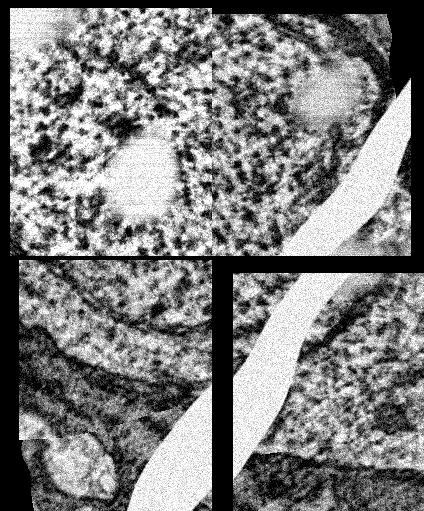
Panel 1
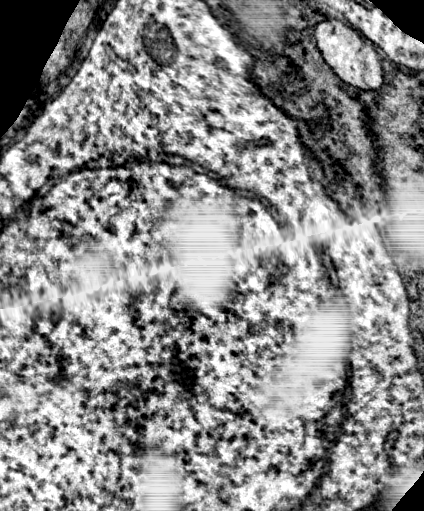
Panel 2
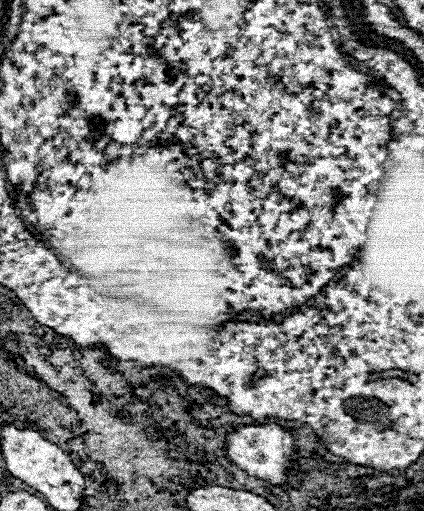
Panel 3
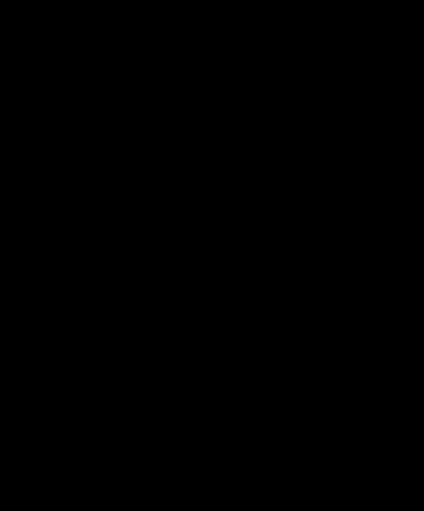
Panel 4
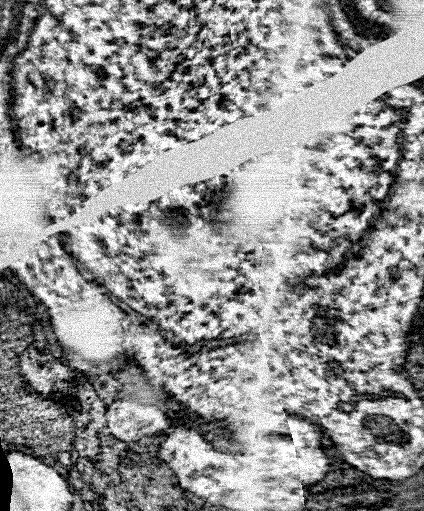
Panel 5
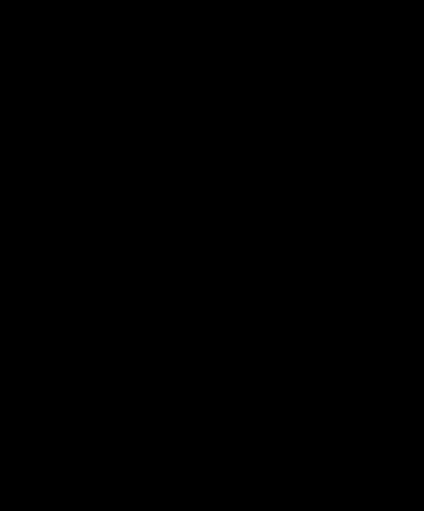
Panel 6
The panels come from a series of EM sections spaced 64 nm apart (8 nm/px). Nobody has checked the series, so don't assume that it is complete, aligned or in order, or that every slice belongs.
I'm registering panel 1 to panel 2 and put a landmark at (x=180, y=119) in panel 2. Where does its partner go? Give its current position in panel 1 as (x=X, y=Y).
(x=333, y=379)

